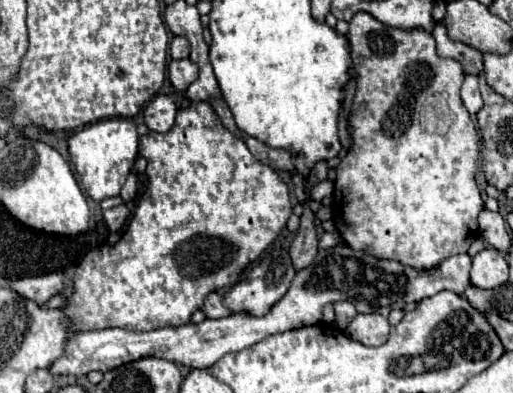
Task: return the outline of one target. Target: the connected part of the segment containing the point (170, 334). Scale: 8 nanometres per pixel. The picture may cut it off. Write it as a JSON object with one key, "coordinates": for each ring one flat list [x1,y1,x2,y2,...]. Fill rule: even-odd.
{"coordinates":[[336,245,324,249,316,255,310,267,296,273,286,295,270,309,264,317,248,317,244,313,228,315,222,319,204,319,202,323,180,325,178,329,156,329,146,333,134,333,126,329,104,329,104,331,84,331,76,333,66,343,66,355,62,355,52,367,54,375,86,375,88,371,110,371,120,365,138,361,142,357,162,357,174,363,182,363,188,367,206,369,214,365,222,355,230,351,240,351,250,347,268,335,318,325,322,319,322,307,326,303,350,301,358,309,358,313,380,313,388,315,392,309,402,309,406,303,414,303,426,297,432,297,444,289,454,291,458,295,470,285,470,255,452,255,442,261,438,267,430,271,418,271,412,267,404,267,398,261,376,259,364,251,354,251,348,245]]}

